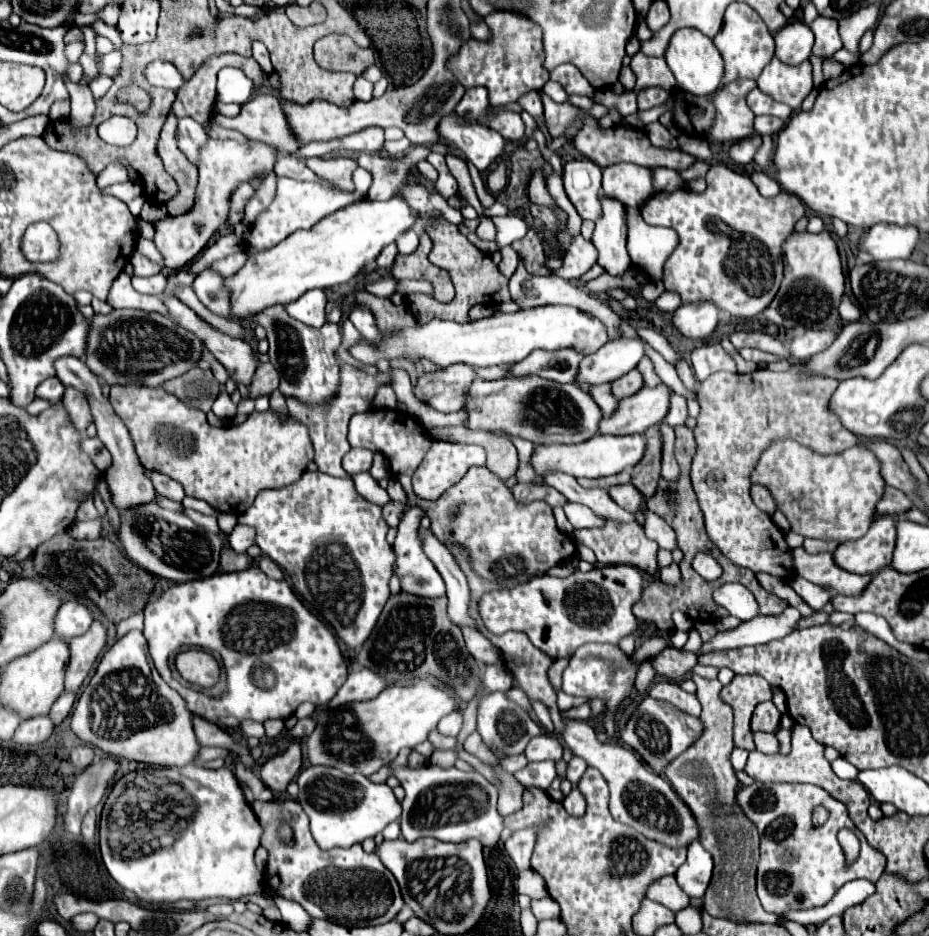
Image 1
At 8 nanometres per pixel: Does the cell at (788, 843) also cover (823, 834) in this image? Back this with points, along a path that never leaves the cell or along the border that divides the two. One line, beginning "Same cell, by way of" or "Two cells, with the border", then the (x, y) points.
Same cell, by way of (808, 841)

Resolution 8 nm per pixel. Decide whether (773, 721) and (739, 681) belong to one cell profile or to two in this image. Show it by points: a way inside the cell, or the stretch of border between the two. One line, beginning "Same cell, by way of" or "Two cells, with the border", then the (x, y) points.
Two cells, with the border (753, 733), (751, 721), (756, 706), (758, 706), (758, 704), (761, 704), (762, 702), (771, 701)

